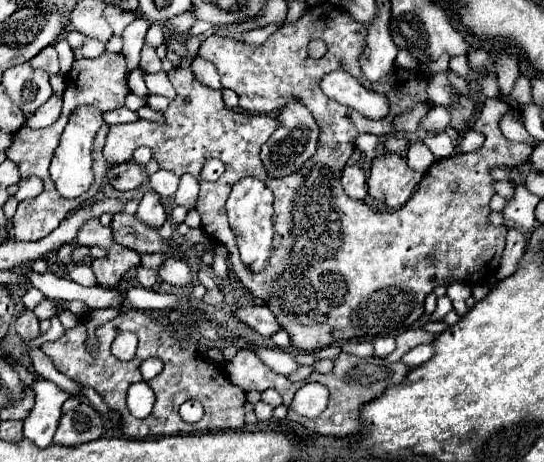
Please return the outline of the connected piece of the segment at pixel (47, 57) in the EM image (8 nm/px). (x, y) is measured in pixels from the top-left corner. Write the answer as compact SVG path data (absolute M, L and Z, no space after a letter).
M50 45L46 49L42 49L42 53L38 53L38 57L34 57L34 61L28 61L34 69L44 69L48 75L56 75L60 71L58 67L58 53L56 49Z

